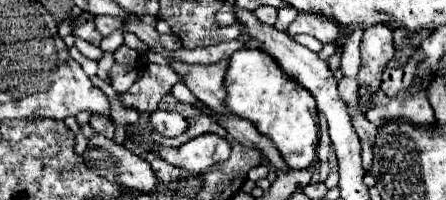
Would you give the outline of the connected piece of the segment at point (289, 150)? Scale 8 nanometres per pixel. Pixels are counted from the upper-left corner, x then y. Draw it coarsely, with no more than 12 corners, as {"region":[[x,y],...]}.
{"region":[[270,54],[230,56],[232,114],[290,168],[316,162],[316,102]]}

